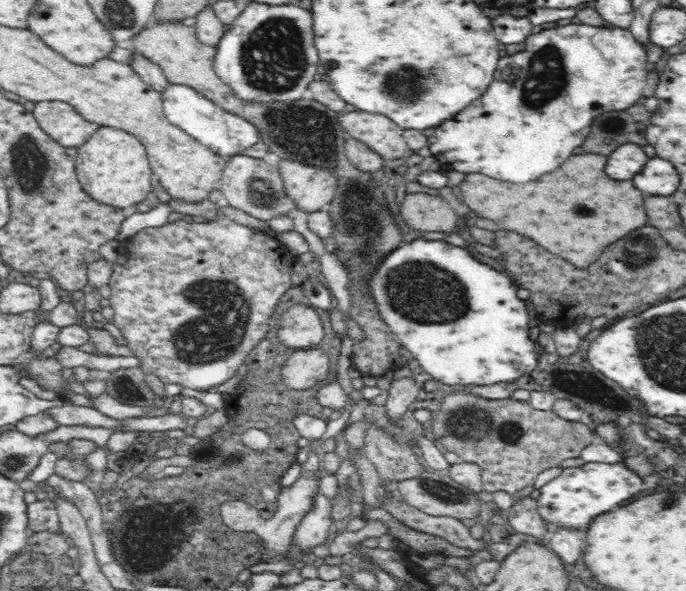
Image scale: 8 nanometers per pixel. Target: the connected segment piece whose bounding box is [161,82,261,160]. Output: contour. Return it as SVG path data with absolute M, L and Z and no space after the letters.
M168 82L166 88L162 90L161 98L163 100L163 111L168 122L181 128L200 144L207 146L212 152L226 158L226 160L232 158L232 156L242 155L242 150L248 150L261 141L258 127L243 119L240 115L232 114L216 106L214 102L202 96L193 88Z

